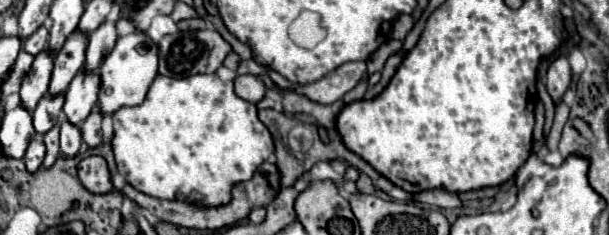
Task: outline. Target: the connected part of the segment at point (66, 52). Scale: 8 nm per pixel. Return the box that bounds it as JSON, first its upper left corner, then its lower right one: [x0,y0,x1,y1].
[50,29,88,95]

